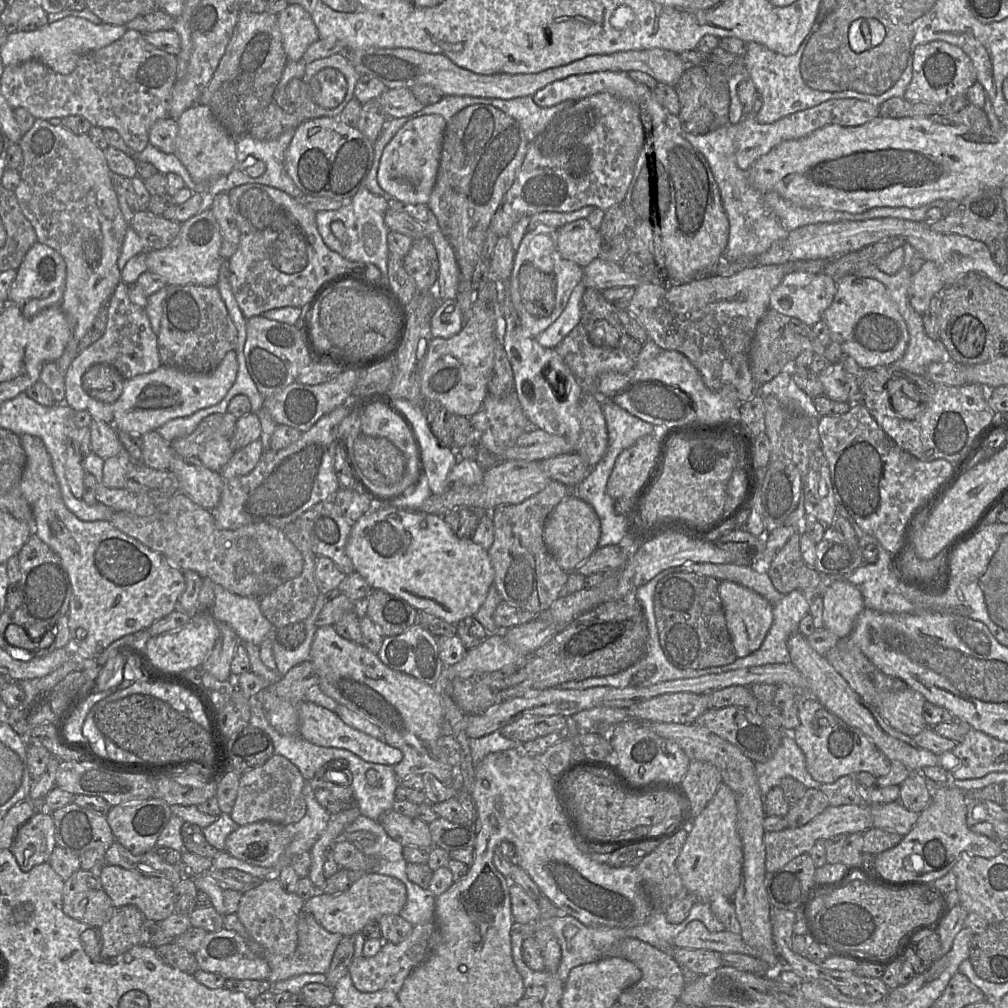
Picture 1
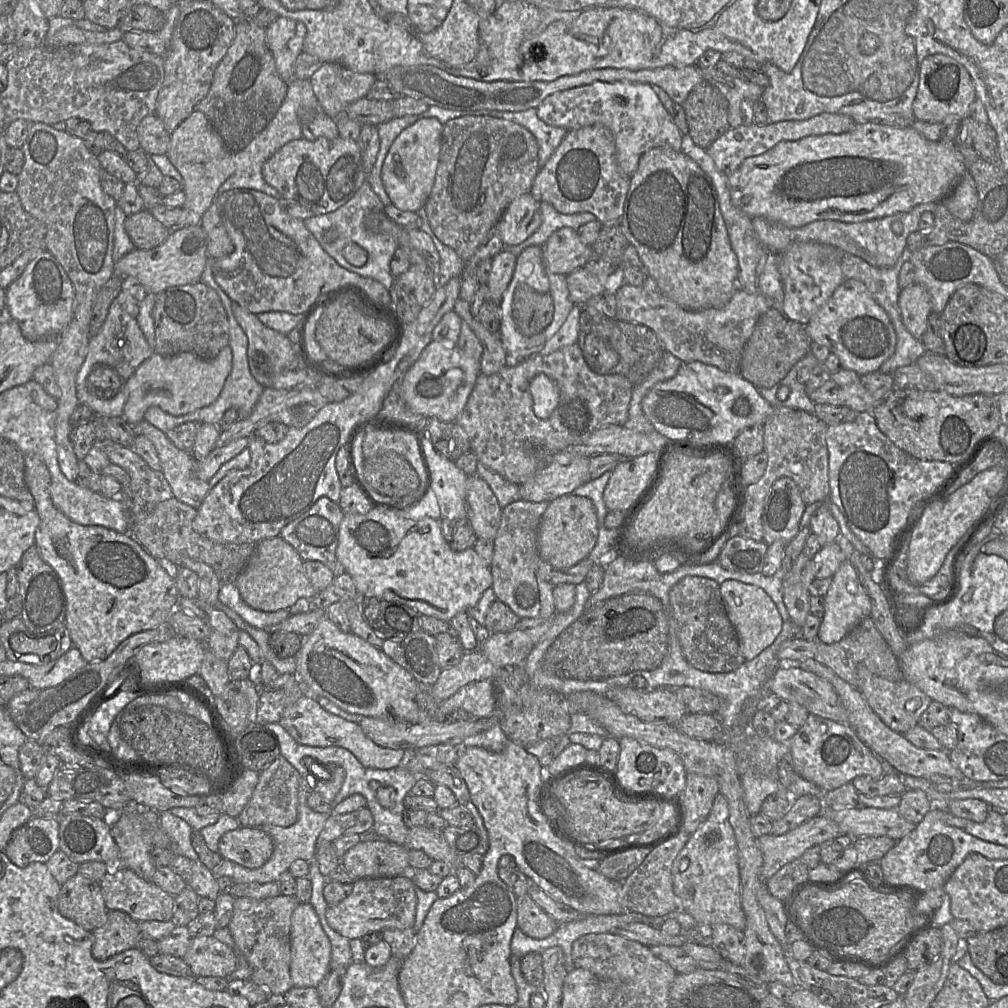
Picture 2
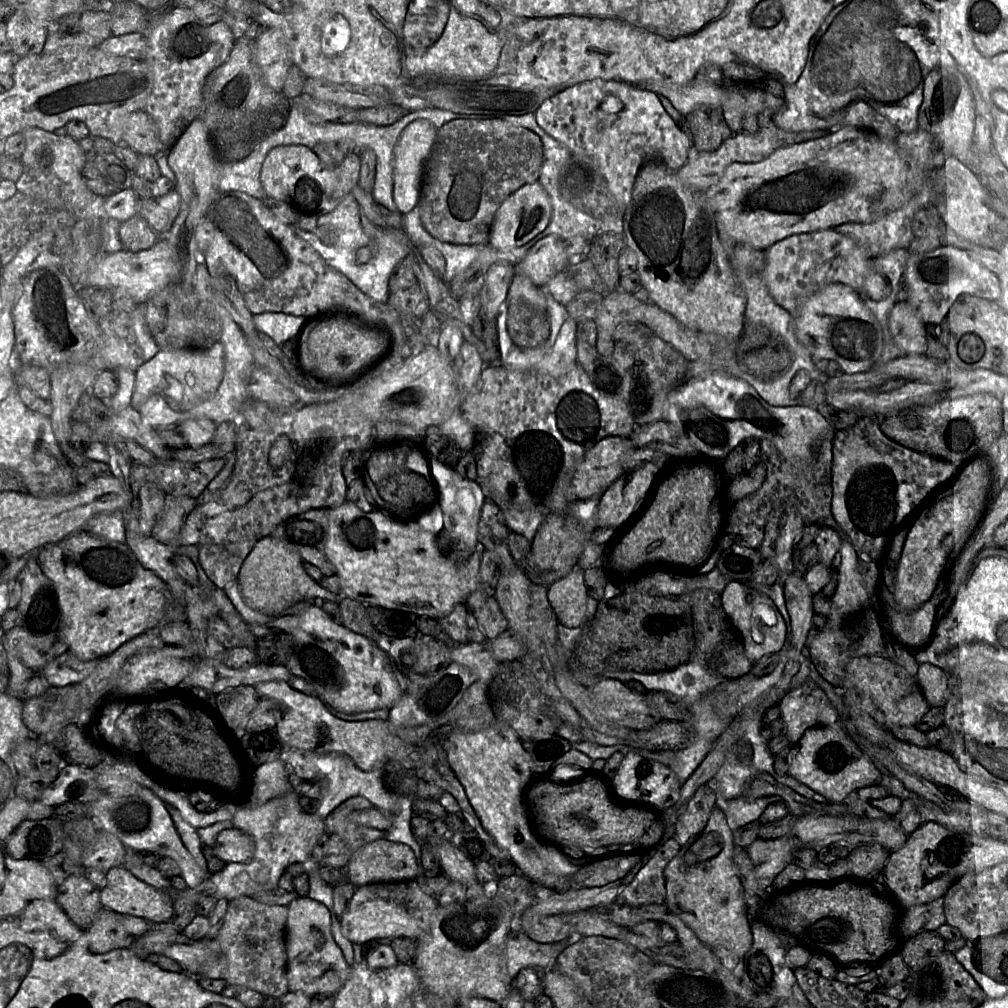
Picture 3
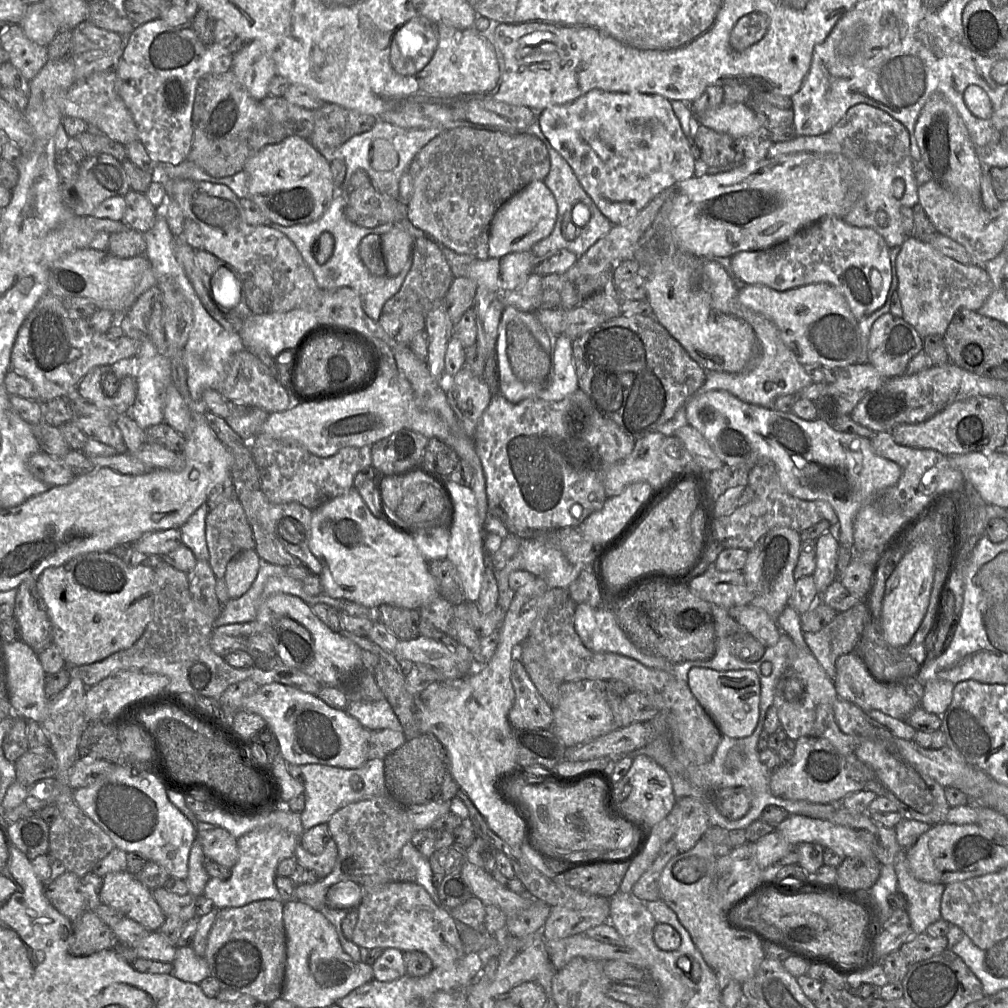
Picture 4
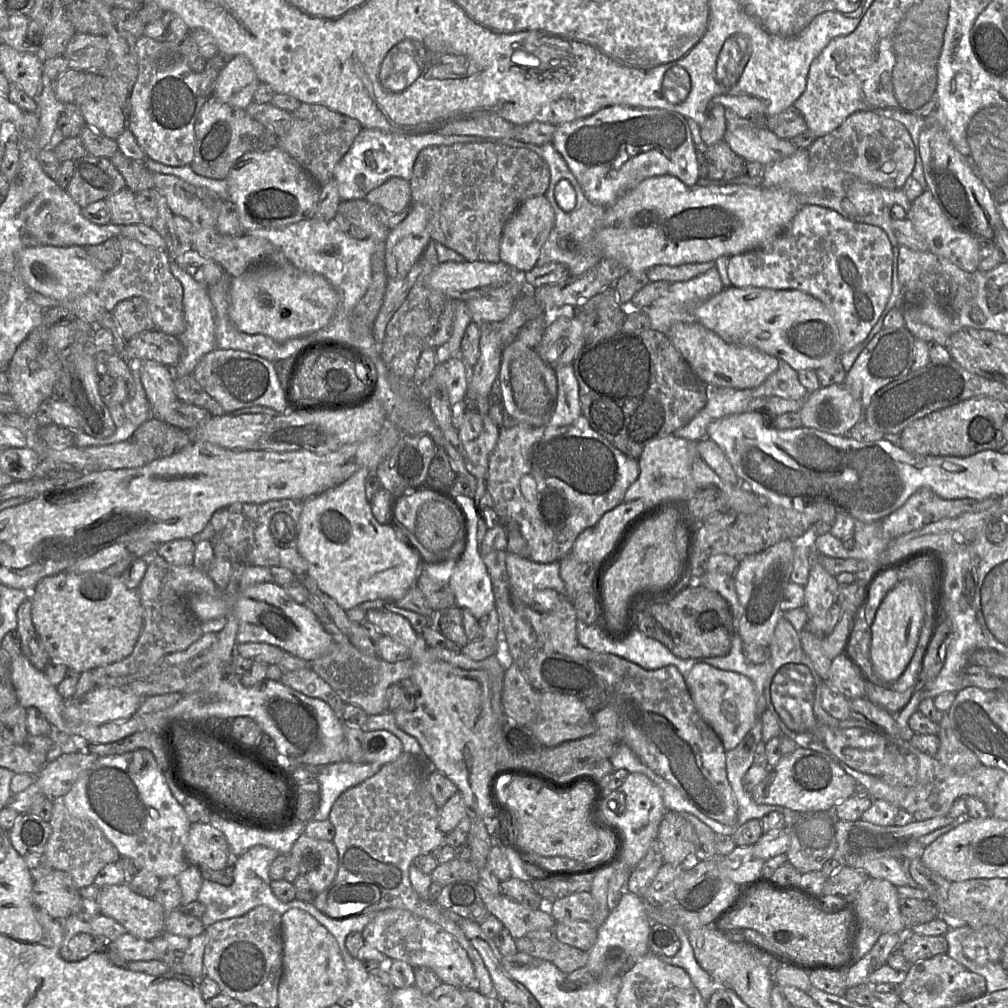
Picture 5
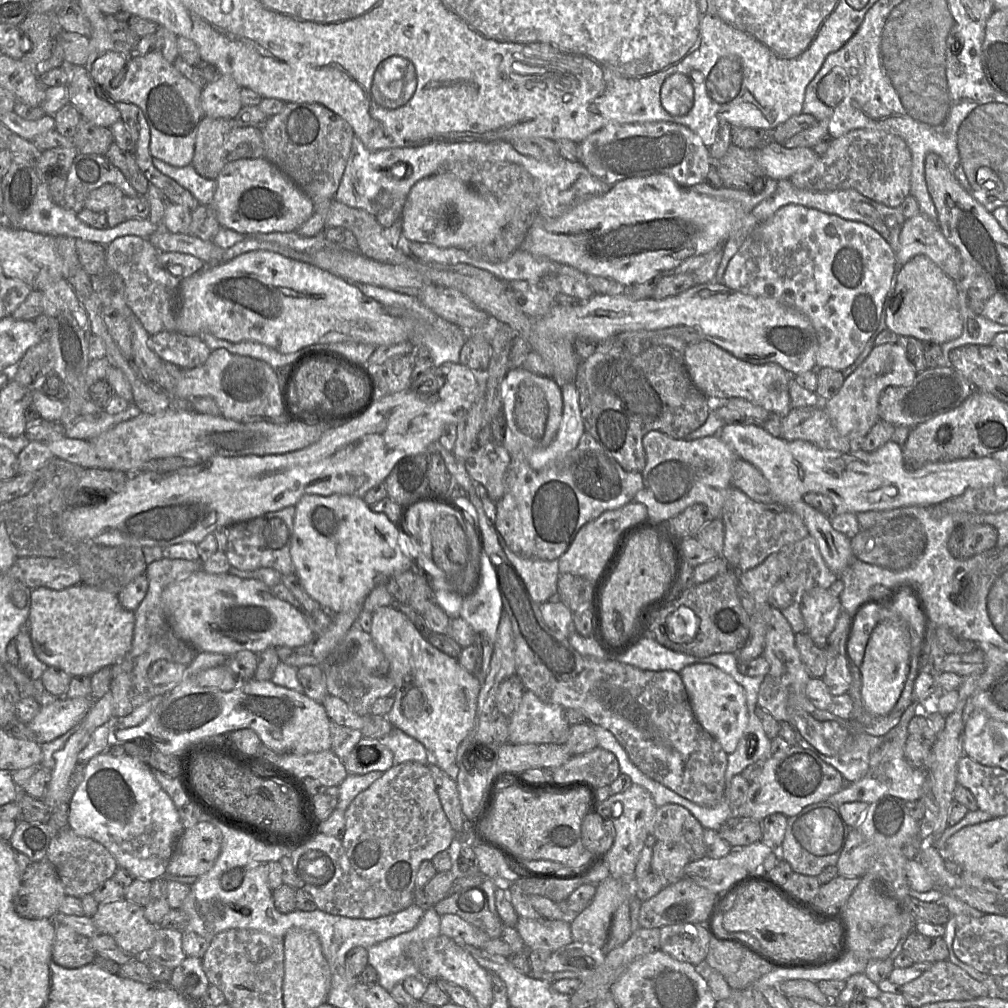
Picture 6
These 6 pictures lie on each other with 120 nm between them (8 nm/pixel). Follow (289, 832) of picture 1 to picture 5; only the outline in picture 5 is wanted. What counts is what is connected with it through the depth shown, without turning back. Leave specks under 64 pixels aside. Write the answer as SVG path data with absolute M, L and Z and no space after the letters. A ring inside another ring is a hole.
M209 822L191 823L185 840L186 863L221 870L232 864L224 834Z

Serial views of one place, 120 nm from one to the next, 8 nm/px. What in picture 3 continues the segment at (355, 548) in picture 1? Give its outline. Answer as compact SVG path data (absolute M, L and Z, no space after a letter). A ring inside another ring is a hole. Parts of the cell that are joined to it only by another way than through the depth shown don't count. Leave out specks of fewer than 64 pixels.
M345 501L331 509L328 537L324 552L335 566L339 577L342 597L349 597L365 606L380 606L390 610L410 612L418 617L427 616L436 620L448 616L459 603L465 603L468 596L483 587L479 572L481 563L478 542L474 552L463 564L454 564L444 558L437 546L437 536L422 529L419 523L401 526L389 521L380 513L363 512L355 504Z

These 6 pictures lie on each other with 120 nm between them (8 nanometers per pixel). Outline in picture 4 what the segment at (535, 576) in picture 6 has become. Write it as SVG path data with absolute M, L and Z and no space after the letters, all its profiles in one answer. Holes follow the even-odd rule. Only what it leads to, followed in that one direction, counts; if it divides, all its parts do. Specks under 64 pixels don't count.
M534 535L532 538L522 539L519 552L501 569L496 572L496 580L499 589L498 605L506 613L515 596L513 590L509 587L509 576L514 571L526 571L545 581L549 589L568 587L577 580L581 569L572 565L562 552L554 546L547 545L544 535Z

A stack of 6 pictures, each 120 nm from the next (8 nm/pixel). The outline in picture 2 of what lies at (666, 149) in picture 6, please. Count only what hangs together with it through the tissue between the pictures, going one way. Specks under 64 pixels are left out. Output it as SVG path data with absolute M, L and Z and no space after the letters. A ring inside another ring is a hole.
M594 81L553 93L536 110L545 123L567 131L592 125L608 128L614 136L618 166L629 177L636 171L641 155L652 148L667 146L682 151L684 136L647 83Z

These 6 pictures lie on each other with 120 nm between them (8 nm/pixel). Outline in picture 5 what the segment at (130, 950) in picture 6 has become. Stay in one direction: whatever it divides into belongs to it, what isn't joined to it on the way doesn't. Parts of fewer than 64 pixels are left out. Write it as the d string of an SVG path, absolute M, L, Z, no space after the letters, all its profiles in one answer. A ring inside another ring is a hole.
M126 882L102 887L96 901L100 914L116 920L136 938L151 941L165 930L162 906L135 893Z

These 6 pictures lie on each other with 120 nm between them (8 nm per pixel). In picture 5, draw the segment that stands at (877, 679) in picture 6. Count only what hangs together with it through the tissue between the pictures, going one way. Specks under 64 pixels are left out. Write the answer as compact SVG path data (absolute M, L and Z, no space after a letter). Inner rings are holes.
M900 581L883 599L872 624L870 657L875 673L884 683L895 682L908 666L919 641L923 617L924 599L914 581Z

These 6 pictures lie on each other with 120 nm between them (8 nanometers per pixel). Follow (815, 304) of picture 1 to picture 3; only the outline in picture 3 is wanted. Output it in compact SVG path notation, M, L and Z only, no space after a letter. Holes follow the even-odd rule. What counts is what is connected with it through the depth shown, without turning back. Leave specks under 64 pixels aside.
M832 229L791 235L765 250L761 276L774 301L792 317L805 301L823 287L841 283L856 290L862 297L880 301L887 295L887 278L870 267L870 258L849 237Z

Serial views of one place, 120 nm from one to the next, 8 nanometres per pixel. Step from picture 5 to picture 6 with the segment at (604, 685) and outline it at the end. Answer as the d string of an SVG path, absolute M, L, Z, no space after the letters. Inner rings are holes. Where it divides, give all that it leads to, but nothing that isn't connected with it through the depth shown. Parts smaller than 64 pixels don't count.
M477 510L477 514L484 539L484 551L496 572L502 608L512 624L516 674L524 690L531 691L545 703L578 710L590 724L600 725L612 732L641 772L683 798L703 807L712 807L719 803L725 796L728 754L697 722L680 675L672 670L641 670L617 659L596 659L578 653L569 644L568 638L555 633L545 624L540 613L540 604L531 599L523 581L508 561L499 544L497 530L488 521L483 510Z

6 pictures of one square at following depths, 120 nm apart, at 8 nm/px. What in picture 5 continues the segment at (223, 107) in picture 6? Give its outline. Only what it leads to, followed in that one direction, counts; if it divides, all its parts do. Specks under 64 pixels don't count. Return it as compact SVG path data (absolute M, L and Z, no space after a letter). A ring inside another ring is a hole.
M237 55L229 58L220 71L212 95L232 107L245 109L253 102L259 84L250 61Z

